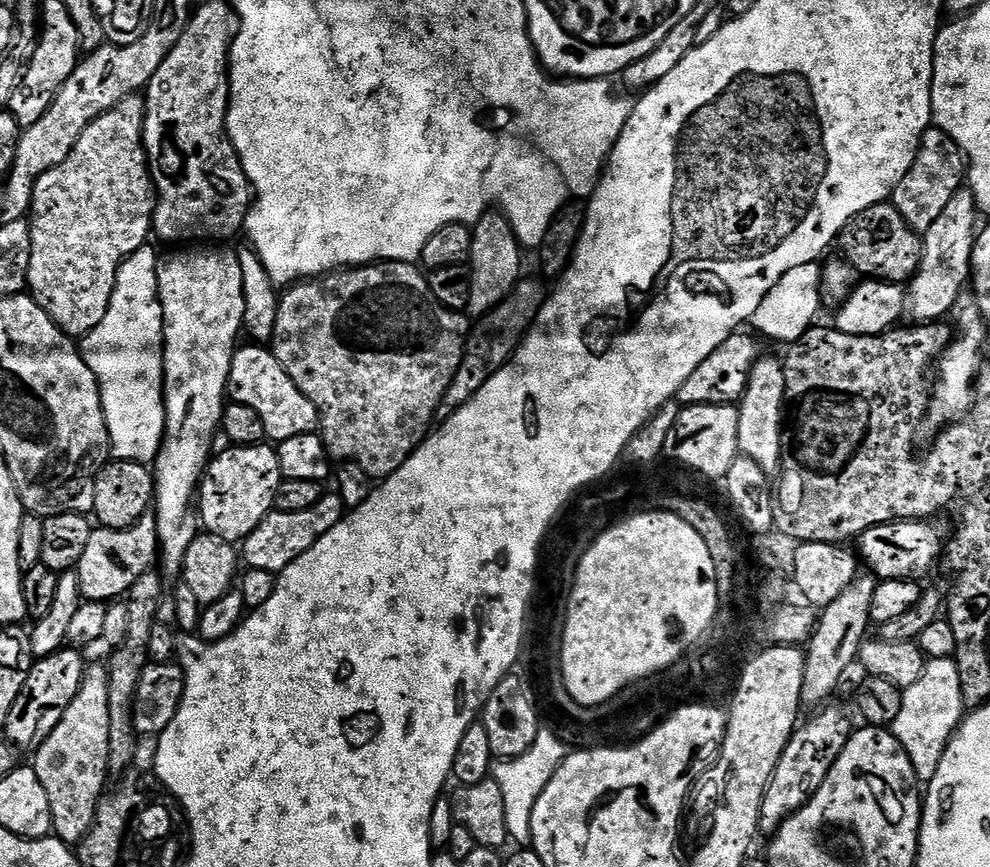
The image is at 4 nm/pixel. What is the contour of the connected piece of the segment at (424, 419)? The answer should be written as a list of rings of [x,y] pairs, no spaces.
[[[377,262],[337,270],[285,287],[278,306],[278,322],[274,322],[270,350],[274,358],[282,362],[282,370],[286,370],[290,378],[294,378],[294,386],[298,386],[302,394],[310,397],[314,406],[320,411],[318,435],[324,440],[328,455],[336,462],[357,464],[359,468],[366,470],[366,474],[372,476],[373,481],[379,482],[394,474],[394,470],[398,470],[402,462],[410,458],[410,454],[433,427],[432,419],[437,419],[446,390],[450,390],[450,382],[454,382],[454,374],[458,374],[458,366],[462,366],[462,358],[470,335],[470,320],[468,324],[467,319],[469,320],[469,317],[464,312],[450,310],[442,306],[438,298],[434,298],[428,285],[427,275],[415,263]]]

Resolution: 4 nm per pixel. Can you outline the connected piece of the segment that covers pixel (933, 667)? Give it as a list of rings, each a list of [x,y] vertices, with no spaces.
[[[955,659],[928,660],[924,665],[922,678],[918,678],[918,682],[914,682],[903,693],[902,709],[890,730],[910,758],[917,779],[927,782],[937,773],[945,746],[952,739],[966,712],[961,674]]]

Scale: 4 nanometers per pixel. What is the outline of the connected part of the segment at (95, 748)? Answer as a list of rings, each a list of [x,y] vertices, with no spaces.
[[[89,663],[84,669],[84,677],[80,683],[78,694],[74,694],[74,702],[66,706],[66,714],[62,714],[62,722],[54,726],[50,738],[35,749],[34,767],[38,779],[46,790],[50,801],[52,830],[57,840],[69,846],[76,846],[79,840],[88,840],[96,822],[96,811],[105,795],[104,783],[110,779],[108,755],[110,754],[110,678],[108,669],[103,663]]]

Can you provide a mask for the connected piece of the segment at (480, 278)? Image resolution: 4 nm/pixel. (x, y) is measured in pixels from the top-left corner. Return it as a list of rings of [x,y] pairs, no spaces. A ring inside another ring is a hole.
[[[489,210],[476,221],[472,228],[471,258],[468,263],[471,270],[471,288],[467,309],[471,315],[484,315],[512,292],[513,286],[522,276],[520,252],[522,253],[522,248],[519,240],[502,212]]]

